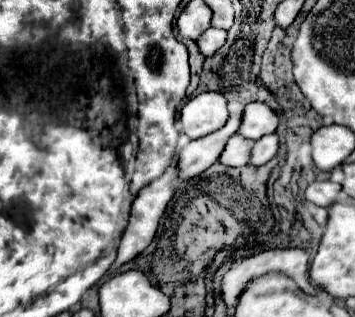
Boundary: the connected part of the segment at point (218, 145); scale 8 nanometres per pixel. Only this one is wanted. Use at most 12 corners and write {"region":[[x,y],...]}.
{"region":[[240,113],[206,137],[190,141],[178,155],[180,179],[190,181],[216,163]]}

